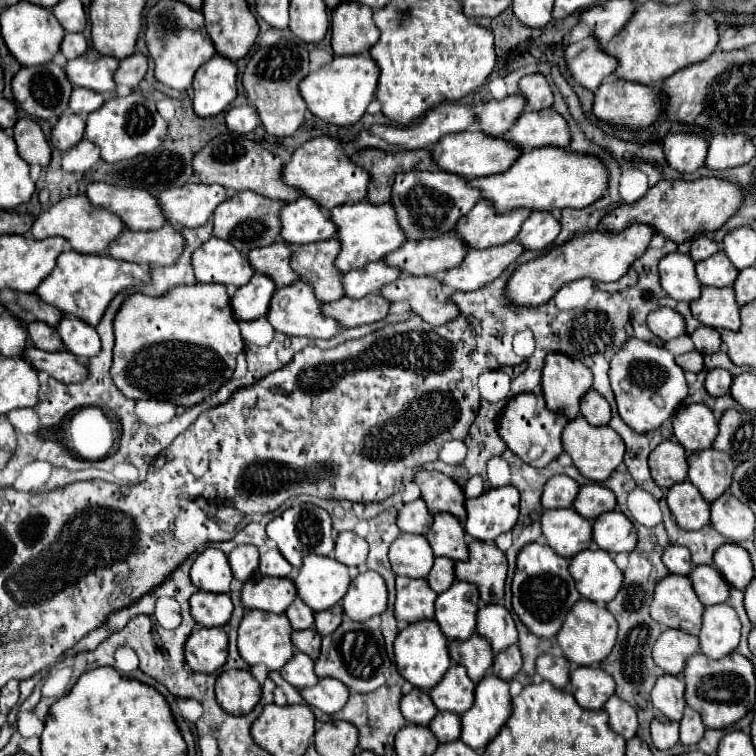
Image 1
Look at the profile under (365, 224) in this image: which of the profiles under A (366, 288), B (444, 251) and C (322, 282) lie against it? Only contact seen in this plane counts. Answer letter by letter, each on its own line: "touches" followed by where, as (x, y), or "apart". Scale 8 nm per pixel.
A: touches (363, 266)
B: touches (393, 250)
C: touches (336, 255)

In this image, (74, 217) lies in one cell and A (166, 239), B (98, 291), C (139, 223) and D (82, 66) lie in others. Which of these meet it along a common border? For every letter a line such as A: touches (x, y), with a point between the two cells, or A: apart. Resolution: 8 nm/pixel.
A: touches (113, 240)
B: touches (85, 254)
C: touches (106, 210)
D: apart

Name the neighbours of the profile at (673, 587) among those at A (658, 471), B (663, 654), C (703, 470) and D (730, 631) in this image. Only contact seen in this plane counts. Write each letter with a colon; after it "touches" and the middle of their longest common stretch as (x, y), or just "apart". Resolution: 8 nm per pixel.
A: apart
B: touches (681, 630)
C: apart
D: touches (702, 621)

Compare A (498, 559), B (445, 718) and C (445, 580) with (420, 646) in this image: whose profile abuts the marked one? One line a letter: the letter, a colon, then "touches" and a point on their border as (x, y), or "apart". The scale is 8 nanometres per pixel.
A: apart
B: apart
C: apart

